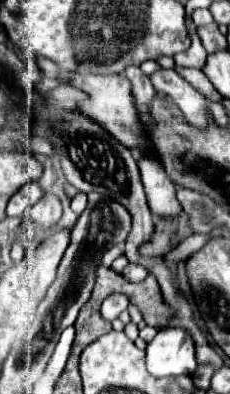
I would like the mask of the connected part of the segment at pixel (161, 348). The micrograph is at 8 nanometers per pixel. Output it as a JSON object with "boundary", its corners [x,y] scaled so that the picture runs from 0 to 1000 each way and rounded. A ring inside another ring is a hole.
{"boundary":[[[709,832],[639,873],[639,939],[665,954],[830,954],[848,934],[848,873],[813,838]]]}

